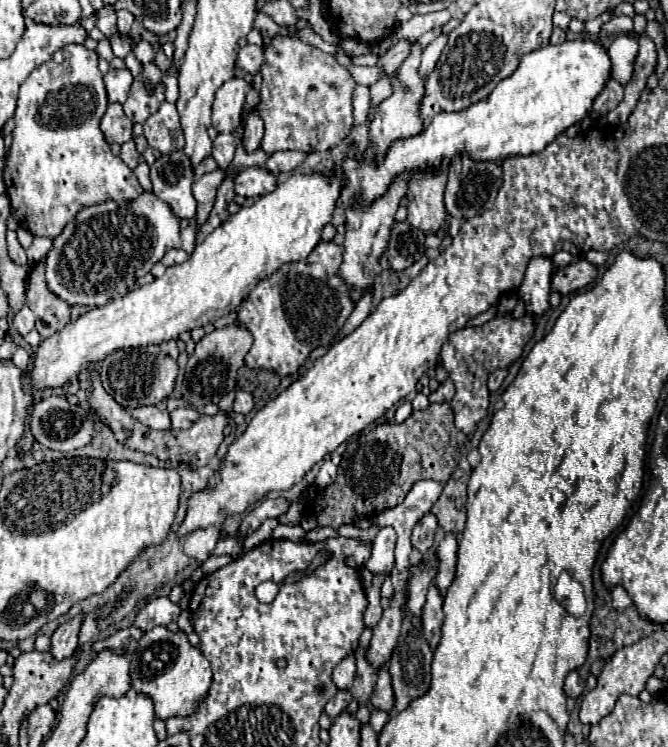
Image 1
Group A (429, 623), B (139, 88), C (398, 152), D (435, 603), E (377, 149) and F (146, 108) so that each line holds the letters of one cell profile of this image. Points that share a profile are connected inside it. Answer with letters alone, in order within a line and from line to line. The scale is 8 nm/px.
A D
B F
C
E

